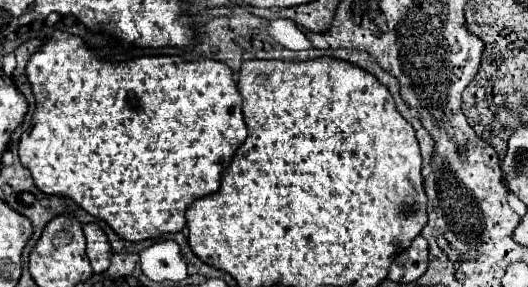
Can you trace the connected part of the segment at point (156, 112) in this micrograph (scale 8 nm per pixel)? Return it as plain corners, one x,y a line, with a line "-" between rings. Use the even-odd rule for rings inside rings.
56,30
50,36
50,40
42,44
40,50
30,56
26,64
26,76
30,80
30,86
36,98
36,112
32,116
32,130
22,134
20,138
20,146
18,146
20,162
30,170
34,184
44,194
58,194
58,196
72,198
88,214
104,220
120,238
130,242
140,242
146,238
160,238
162,234
180,232
186,224
186,218
184,218
186,208
192,204
192,200
218,190
222,172
230,166
236,148
248,136
244,118
242,118
242,98
238,94
234,74
226,64
214,62
210,58
198,58
188,62
182,56
140,56
140,58
130,58
124,62
110,62
102,58
98,50
90,48
80,36

